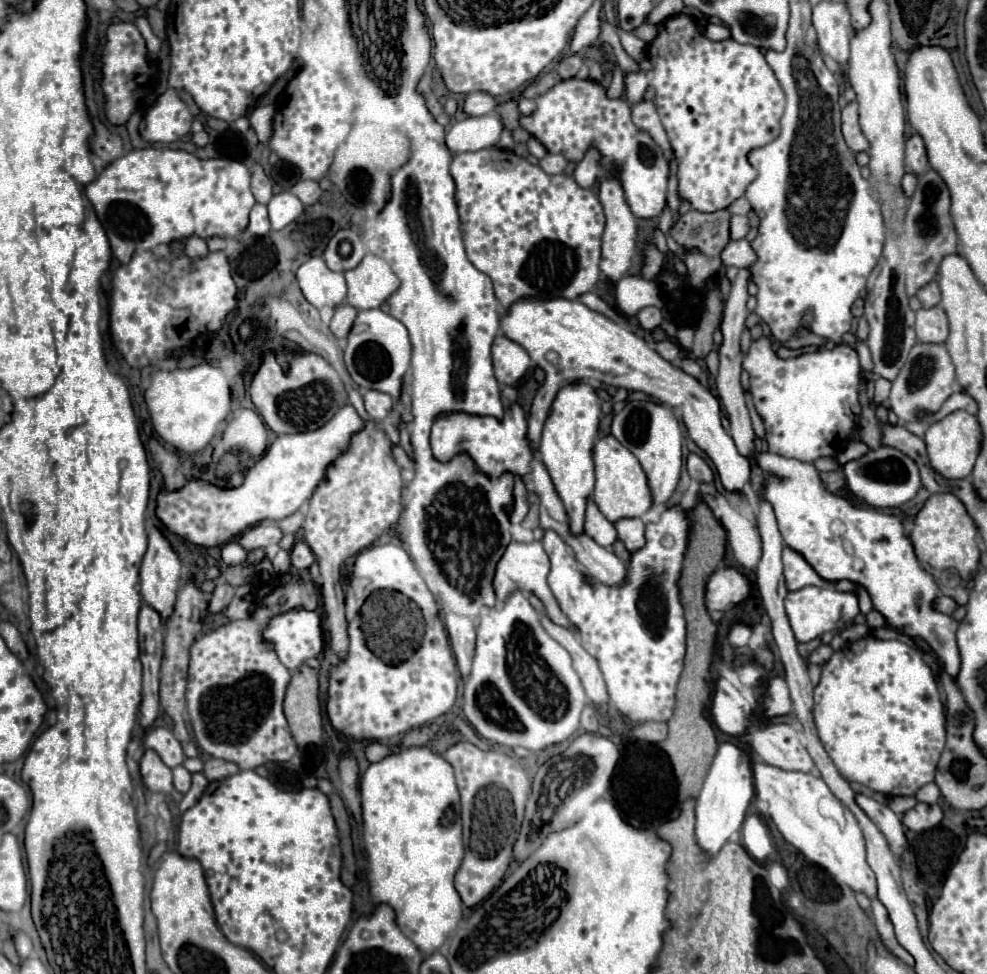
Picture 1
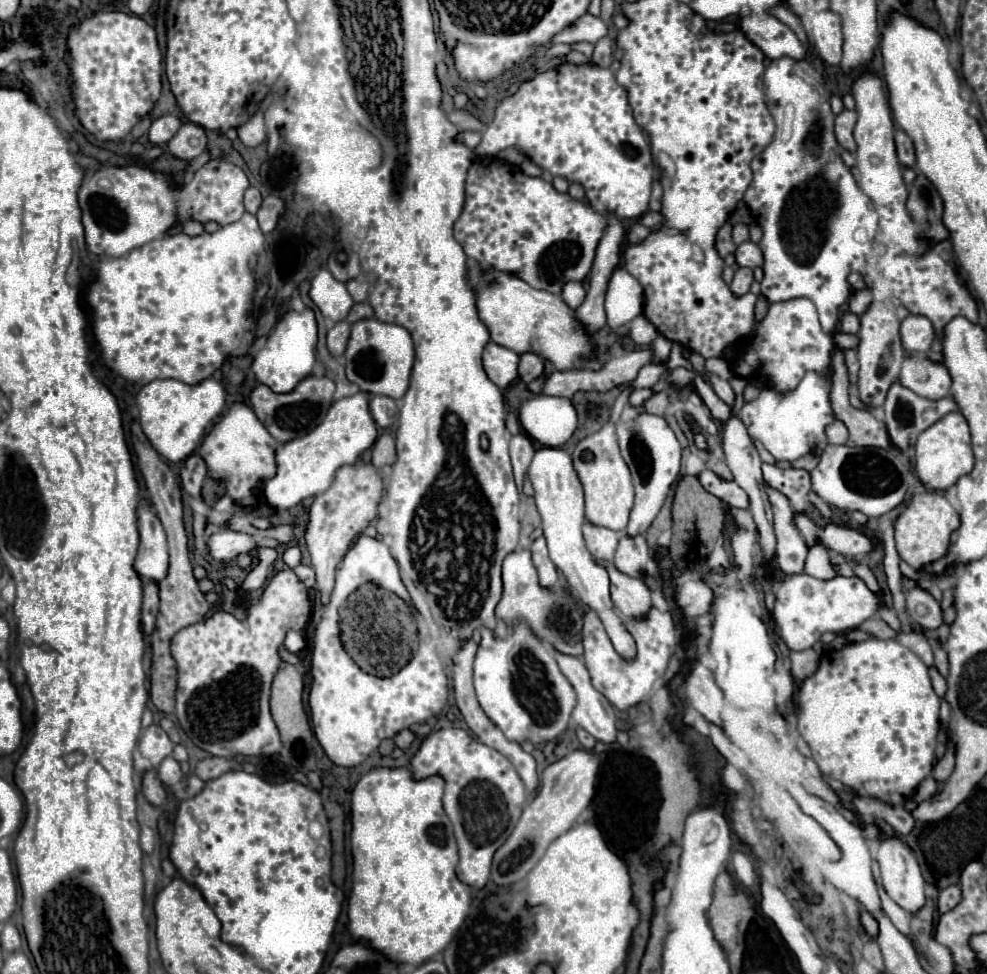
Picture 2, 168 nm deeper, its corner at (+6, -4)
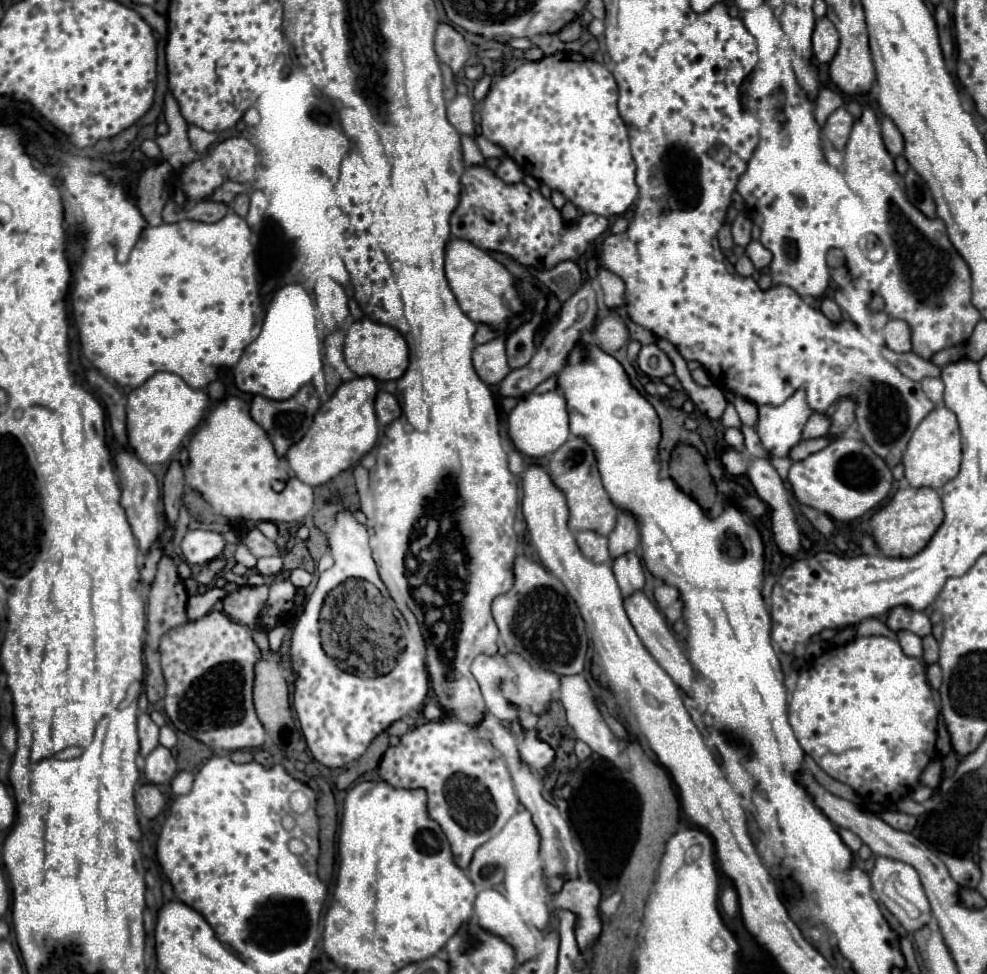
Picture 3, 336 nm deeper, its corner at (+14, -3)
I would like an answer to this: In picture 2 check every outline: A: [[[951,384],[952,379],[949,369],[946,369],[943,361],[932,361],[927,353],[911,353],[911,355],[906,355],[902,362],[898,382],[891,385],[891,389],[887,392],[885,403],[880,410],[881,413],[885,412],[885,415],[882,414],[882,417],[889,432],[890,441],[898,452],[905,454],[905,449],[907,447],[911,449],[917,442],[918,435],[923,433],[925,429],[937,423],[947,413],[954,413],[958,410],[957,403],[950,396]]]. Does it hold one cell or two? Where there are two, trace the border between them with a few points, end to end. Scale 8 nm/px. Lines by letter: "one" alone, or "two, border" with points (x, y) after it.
A: two, border (897, 382), (915, 393), (932, 400), (949, 396)

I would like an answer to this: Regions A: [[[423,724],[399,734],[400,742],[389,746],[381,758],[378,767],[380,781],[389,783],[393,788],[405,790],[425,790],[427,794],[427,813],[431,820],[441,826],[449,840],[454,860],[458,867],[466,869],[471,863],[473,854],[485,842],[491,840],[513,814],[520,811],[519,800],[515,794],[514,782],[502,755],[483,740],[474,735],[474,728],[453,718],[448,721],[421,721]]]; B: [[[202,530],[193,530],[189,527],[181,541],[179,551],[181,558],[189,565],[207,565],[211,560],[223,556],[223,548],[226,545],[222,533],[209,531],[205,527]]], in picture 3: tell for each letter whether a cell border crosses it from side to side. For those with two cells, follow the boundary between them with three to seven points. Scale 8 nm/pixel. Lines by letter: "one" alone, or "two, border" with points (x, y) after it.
A: one
B: one

